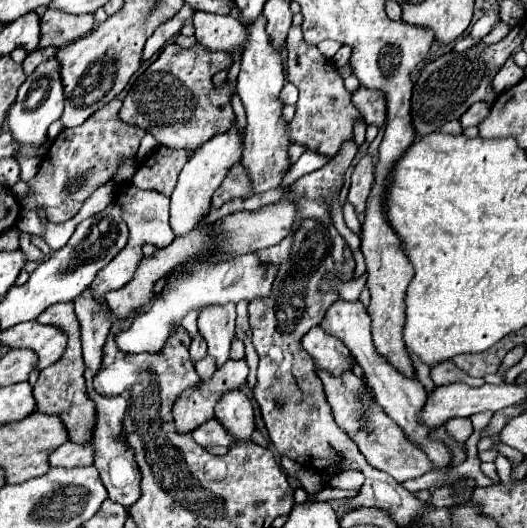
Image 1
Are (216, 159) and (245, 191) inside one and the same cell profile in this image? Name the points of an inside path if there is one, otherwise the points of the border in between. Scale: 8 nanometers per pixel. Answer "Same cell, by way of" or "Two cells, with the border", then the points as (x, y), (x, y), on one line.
Two cells, with the border (212, 207), (211, 198), (215, 190), (223, 183), (227, 172), (230, 172), (230, 169), (235, 164), (241, 163)

